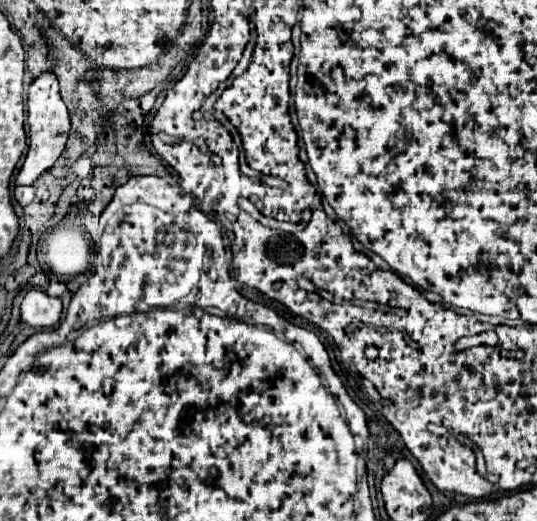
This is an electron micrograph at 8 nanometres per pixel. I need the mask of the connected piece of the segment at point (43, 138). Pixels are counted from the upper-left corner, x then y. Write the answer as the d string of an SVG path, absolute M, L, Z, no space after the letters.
M52 70L42 72L30 86L28 92L28 122L30 122L30 150L26 154L26 160L16 176L16 184L32 184L42 172L54 166L58 156L62 154L68 132L70 132L70 114L66 104L60 98L58 78Z

